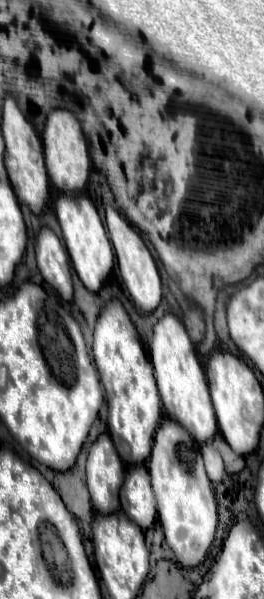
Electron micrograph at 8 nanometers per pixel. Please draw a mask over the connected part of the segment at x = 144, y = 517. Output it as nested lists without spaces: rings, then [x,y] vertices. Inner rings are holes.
[[[143,464],[131,466],[127,470],[123,488],[121,488],[121,508],[127,514],[127,518],[139,528],[147,530],[157,520],[157,506],[155,506],[155,494],[151,488],[149,472]]]

